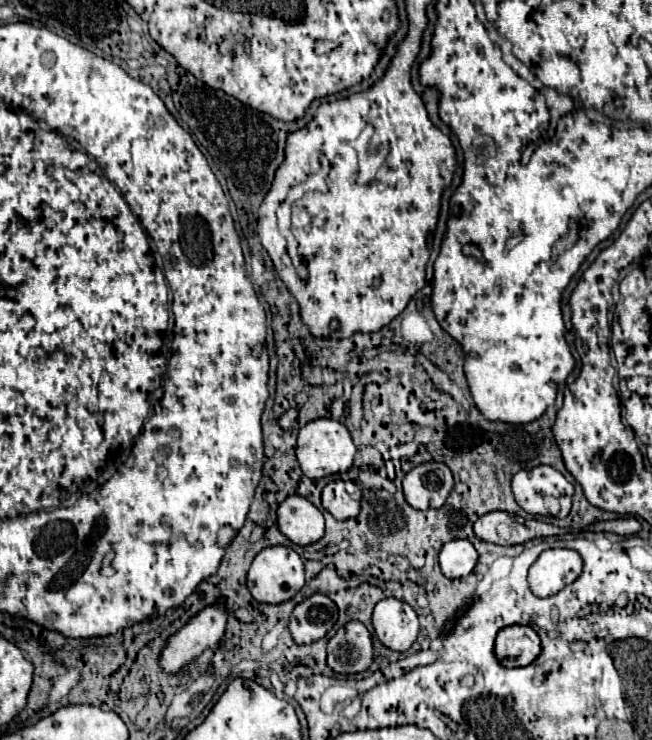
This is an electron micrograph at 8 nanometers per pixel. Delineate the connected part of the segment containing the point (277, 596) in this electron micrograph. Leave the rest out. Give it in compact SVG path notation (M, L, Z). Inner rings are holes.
M266 547L262 549L248 571L248 589L258 603L284 603L292 599L304 587L304 563L300 555L290 547Z

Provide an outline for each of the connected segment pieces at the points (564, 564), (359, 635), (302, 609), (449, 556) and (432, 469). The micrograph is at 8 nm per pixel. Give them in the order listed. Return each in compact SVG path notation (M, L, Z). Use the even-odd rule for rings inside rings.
M572 549L544 551L528 573L528 585L534 595L550 597L574 583L582 575L582 557Z
M350 621L328 641L328 665L336 673L360 673L372 663L372 637L364 623Z
M314 593L296 609L290 617L290 633L296 643L314 643L322 639L336 623L338 609L334 601L322 593Z
M452 539L440 551L442 573L450 579L466 577L478 563L478 551L468 539Z
M422 463L404 477L404 497L410 507L426 511L444 505L454 487L452 471L444 463Z

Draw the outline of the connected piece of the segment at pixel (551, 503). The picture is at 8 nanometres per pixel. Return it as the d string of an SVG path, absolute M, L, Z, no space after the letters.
M538 465L516 473L512 477L512 491L526 513L564 519L572 507L574 485L554 467Z

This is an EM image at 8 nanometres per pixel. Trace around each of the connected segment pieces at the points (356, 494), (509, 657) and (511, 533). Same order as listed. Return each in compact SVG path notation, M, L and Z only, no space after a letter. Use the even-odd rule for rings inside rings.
M334 479L322 491L322 505L326 511L336 515L336 519L344 521L360 513L360 497L362 491L358 483Z
M528 625L504 627L496 637L496 657L504 667L526 667L540 653L542 641Z
M492 511L482 515L474 523L474 533L482 541L490 541L496 545L518 545L538 537L564 535L568 529L536 521L536 519L520 519L506 511Z

